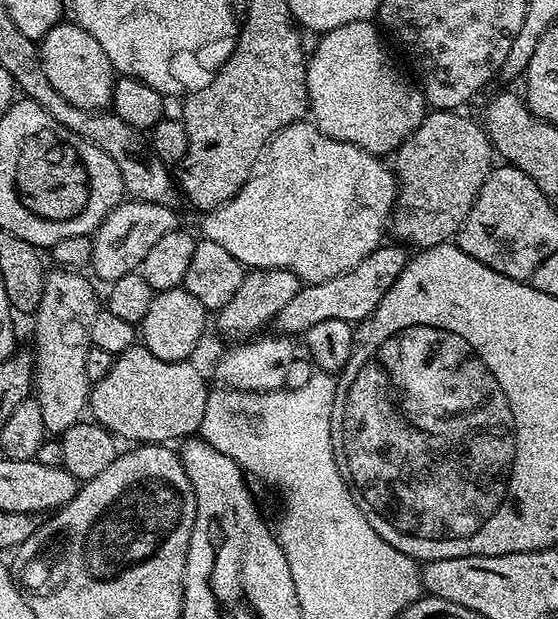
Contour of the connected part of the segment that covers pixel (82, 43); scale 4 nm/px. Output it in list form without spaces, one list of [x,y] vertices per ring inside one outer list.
[[[61,21],[39,40],[38,46],[40,64],[46,69],[46,81],[50,81],[52,88],[62,93],[70,105],[86,111],[102,111],[111,104],[112,87],[117,81],[113,65],[106,53],[102,53],[102,45],[98,45],[79,23]]]

